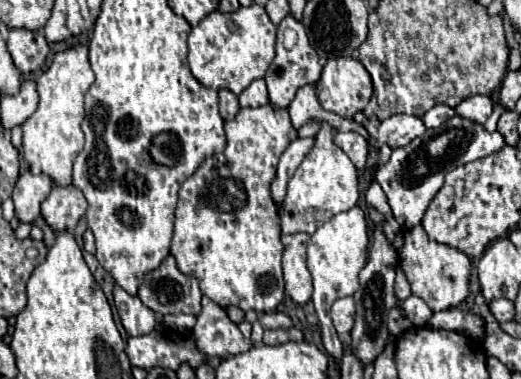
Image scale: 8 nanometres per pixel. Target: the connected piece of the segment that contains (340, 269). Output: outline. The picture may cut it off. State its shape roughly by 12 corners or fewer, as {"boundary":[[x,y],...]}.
{"boundary":[[360,206],[310,236],[312,302],[324,348],[342,358],[334,300],[358,290],[368,222]]}

